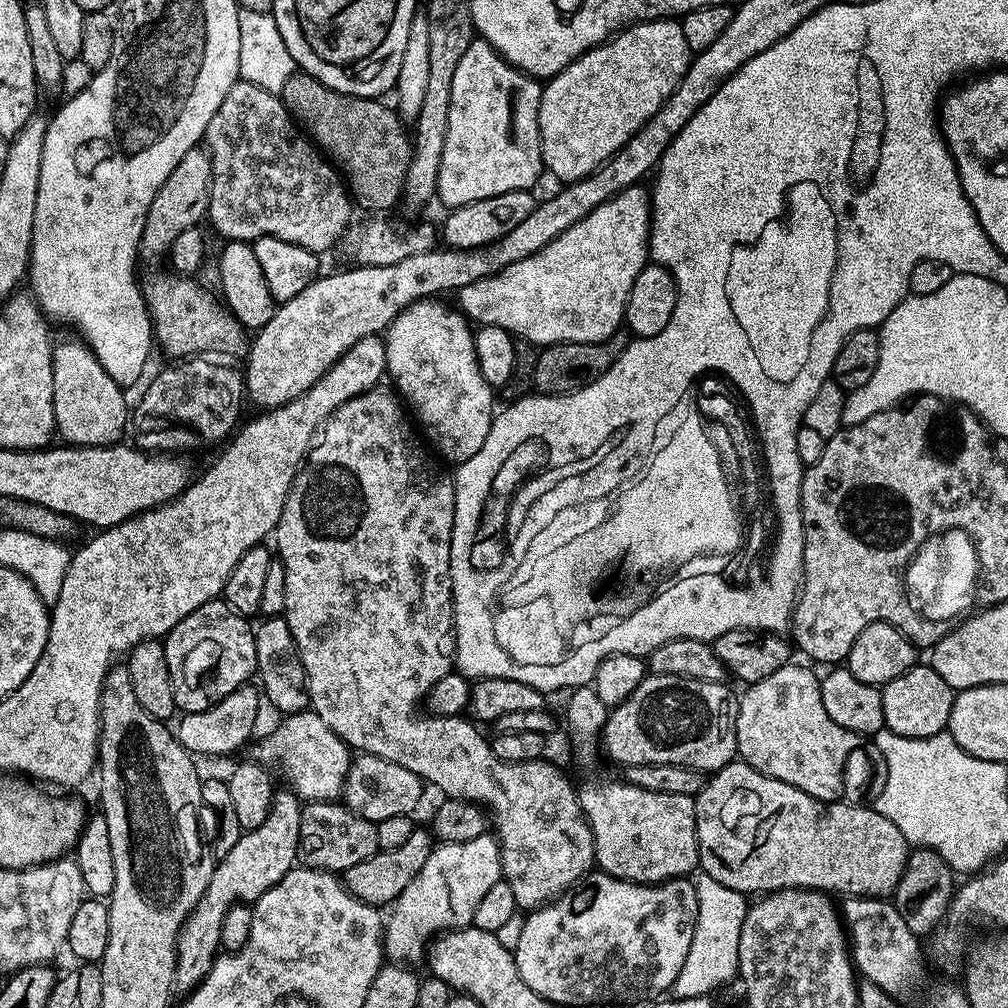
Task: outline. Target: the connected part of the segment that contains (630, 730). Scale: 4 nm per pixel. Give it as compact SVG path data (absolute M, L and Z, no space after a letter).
M655 674L645 675L644 681L638 686L638 690L634 690L634 694L630 694L630 698L626 698L626 702L619 704L617 708L611 709L608 714L608 721L604 727L604 735L602 737L603 751L608 751L608 756L612 760L617 760L620 766L629 764L681 764L687 768L696 768L699 772L705 774L715 774L720 769L725 768L728 764L733 763L737 759L736 750L736 719L738 718L738 710L740 709L740 701L737 693L732 693L724 684L719 684L719 679L699 680L698 678L686 678L685 676L657 676Z

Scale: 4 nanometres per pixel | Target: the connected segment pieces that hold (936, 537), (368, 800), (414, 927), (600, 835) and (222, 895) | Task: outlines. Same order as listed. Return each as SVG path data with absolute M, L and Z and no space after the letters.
M949 530L929 536L914 553L904 570L904 586L911 603L929 621L941 622L940 620L952 619L955 621L969 611L967 608L971 606L972 599L978 596L979 574L980 563L976 561L976 547L968 537L968 533Z
M360 754L353 759L352 769L348 771L342 800L351 812L375 822L382 818L412 816L424 796L424 788L425 781L418 774L406 770L406 766L386 762L377 756Z
M489 834L482 838L474 838L471 842L458 842L457 844L440 844L433 847L426 866L418 872L414 882L402 890L391 909L392 917L387 917L384 929L384 951L393 961L412 962L408 960L425 959L426 949L433 939L449 930L466 928L472 924L474 910L478 910L478 902L502 878L504 862L500 856L500 841L495 835Z
M620 778L588 784L579 789L578 795L592 828L596 851L594 864L599 871L635 884L660 884L697 871L700 847L693 797L642 790Z
M291 790L277 791L272 797L272 809L262 826L247 829L234 842L234 850L219 857L198 906L176 940L176 983L187 994L206 978L221 951L222 924L232 905L255 900L274 886L297 863L298 834L302 830L302 801Z

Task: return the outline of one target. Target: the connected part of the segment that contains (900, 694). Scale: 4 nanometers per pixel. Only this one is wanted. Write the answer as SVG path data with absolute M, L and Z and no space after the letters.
M920 662L906 670L906 674L883 685L880 697L887 731L906 738L926 738L941 735L947 729L956 692L945 682L942 674L935 672L927 663Z

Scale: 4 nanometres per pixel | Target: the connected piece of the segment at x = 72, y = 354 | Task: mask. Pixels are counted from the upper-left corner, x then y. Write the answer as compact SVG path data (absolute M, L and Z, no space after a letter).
M83 339L64 340L55 345L52 350L52 365L54 366L54 418L59 439L68 444L81 444L84 450L104 450L107 444L116 444L124 436L124 428L130 424L130 400L124 397L125 389L110 378L92 349Z

